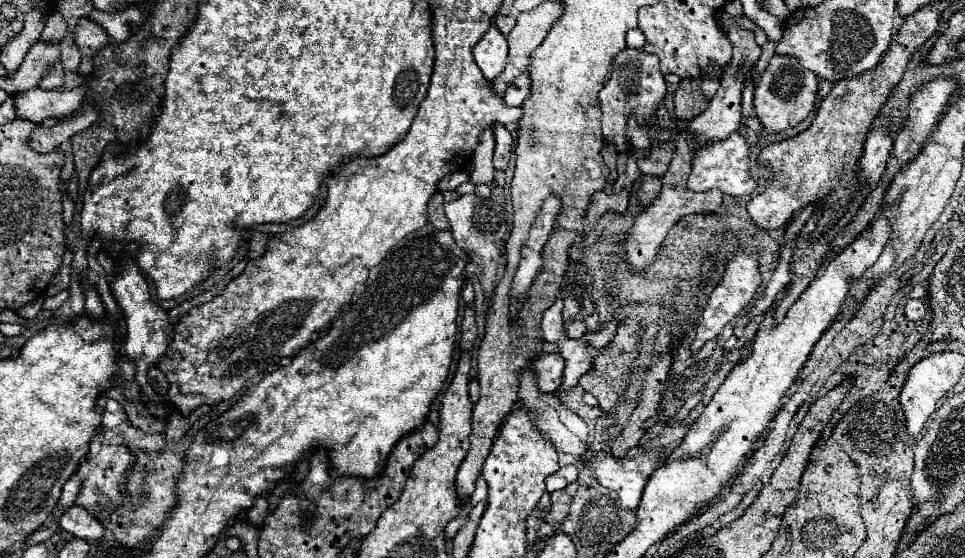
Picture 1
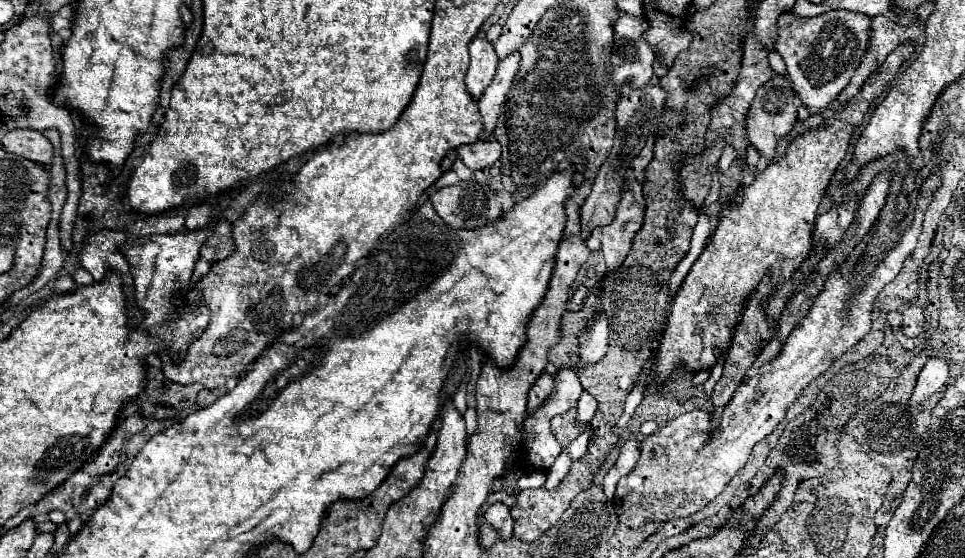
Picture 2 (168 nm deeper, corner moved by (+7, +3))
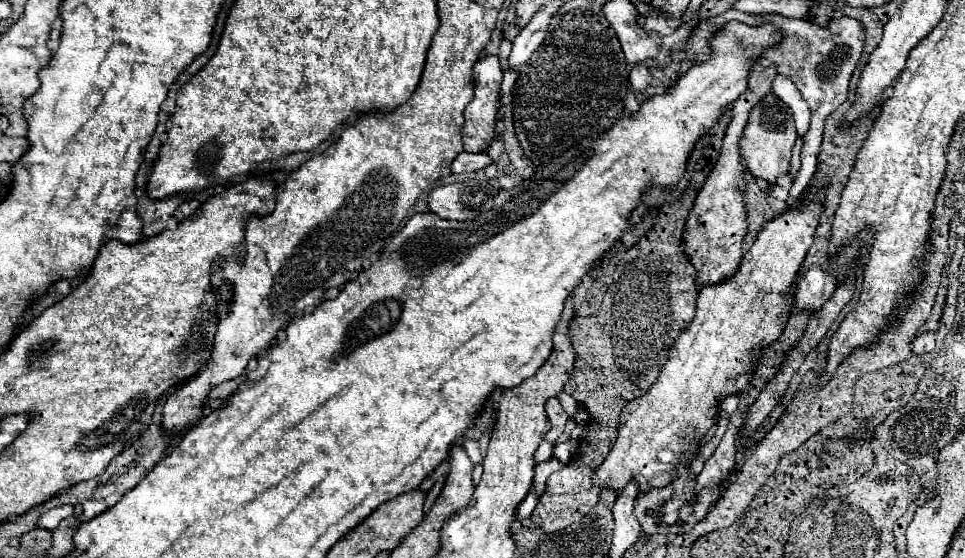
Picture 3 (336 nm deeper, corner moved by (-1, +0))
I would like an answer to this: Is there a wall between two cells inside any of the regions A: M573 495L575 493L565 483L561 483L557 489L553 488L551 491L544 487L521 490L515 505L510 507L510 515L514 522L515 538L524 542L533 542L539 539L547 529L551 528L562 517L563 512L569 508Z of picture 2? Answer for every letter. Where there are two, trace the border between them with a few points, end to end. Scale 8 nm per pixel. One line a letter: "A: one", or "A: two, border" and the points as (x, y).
A: one

